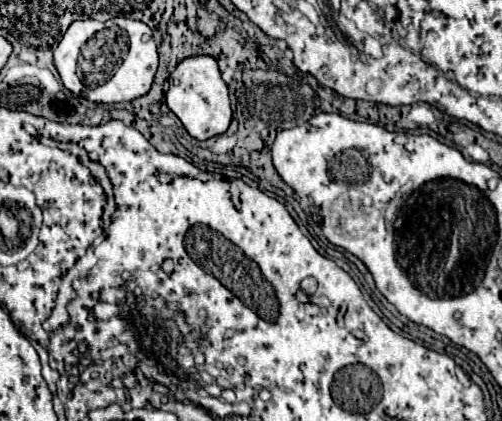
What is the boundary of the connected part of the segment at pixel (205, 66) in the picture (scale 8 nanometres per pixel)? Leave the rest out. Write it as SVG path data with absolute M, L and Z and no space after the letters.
M191 56L181 60L169 78L167 106L181 120L181 124L193 138L207 140L223 134L231 124L231 106L229 106L229 90L221 78L215 58Z

